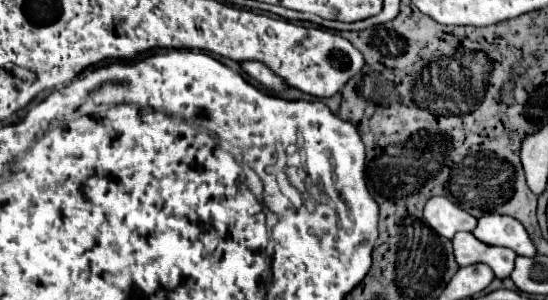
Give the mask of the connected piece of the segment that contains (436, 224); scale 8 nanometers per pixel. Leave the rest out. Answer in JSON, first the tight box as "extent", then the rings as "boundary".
{"extent":[424,196,476,238],"boundary":[[[434,196],[424,206],[424,220],[444,238],[452,238],[456,232],[466,230],[472,232],[476,226],[476,218],[470,216],[460,206],[452,204],[446,196]]]}

